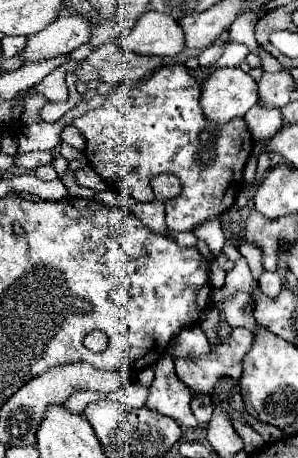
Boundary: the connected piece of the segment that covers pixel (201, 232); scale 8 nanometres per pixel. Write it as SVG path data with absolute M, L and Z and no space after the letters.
M213 218L213 220L209 220L209 222L203 222L203 224L197 226L197 230L193 230L193 232L195 232L195 236L197 236L201 242L207 244L207 248L211 250L213 256L221 254L225 240L223 240L223 230L221 230L221 224L219 224L217 218Z

